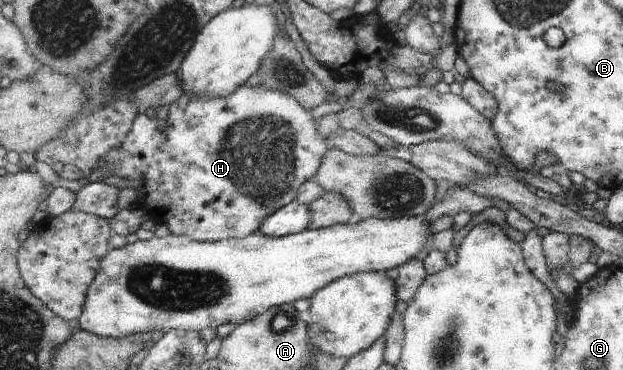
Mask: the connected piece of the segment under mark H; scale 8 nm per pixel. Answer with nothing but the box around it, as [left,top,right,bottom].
[99,85,330,243]

